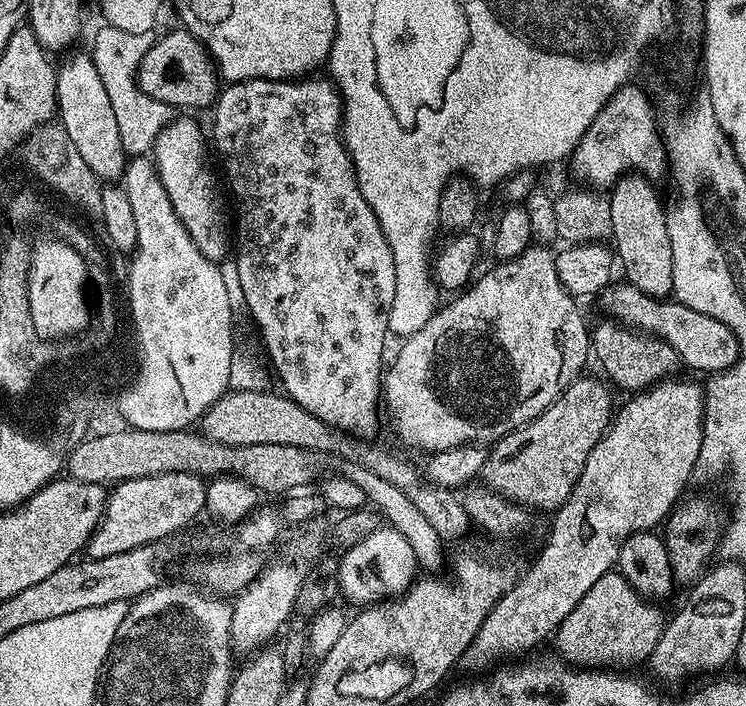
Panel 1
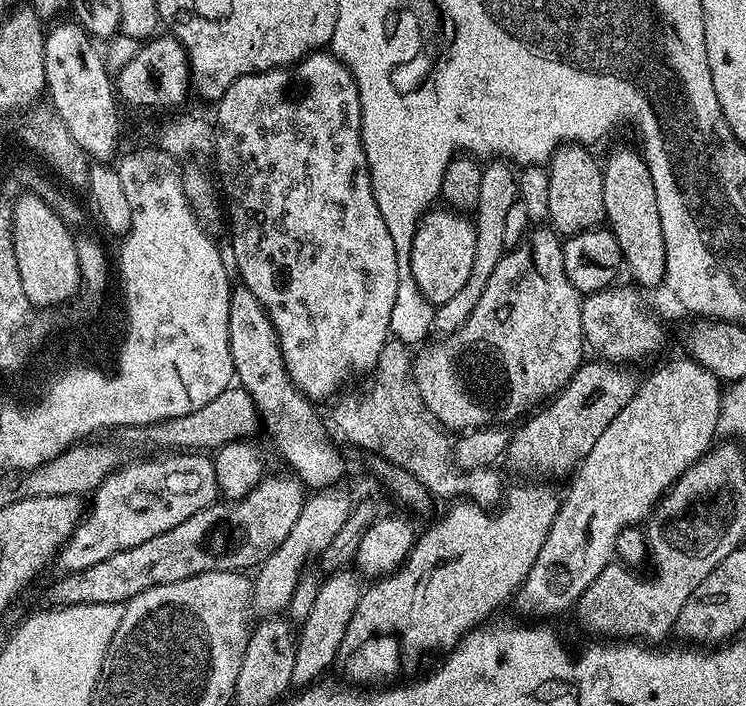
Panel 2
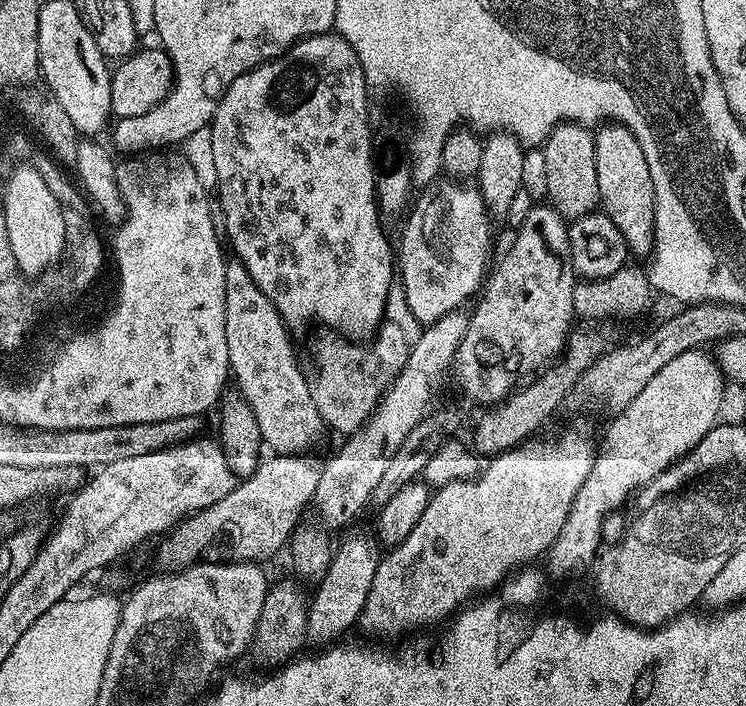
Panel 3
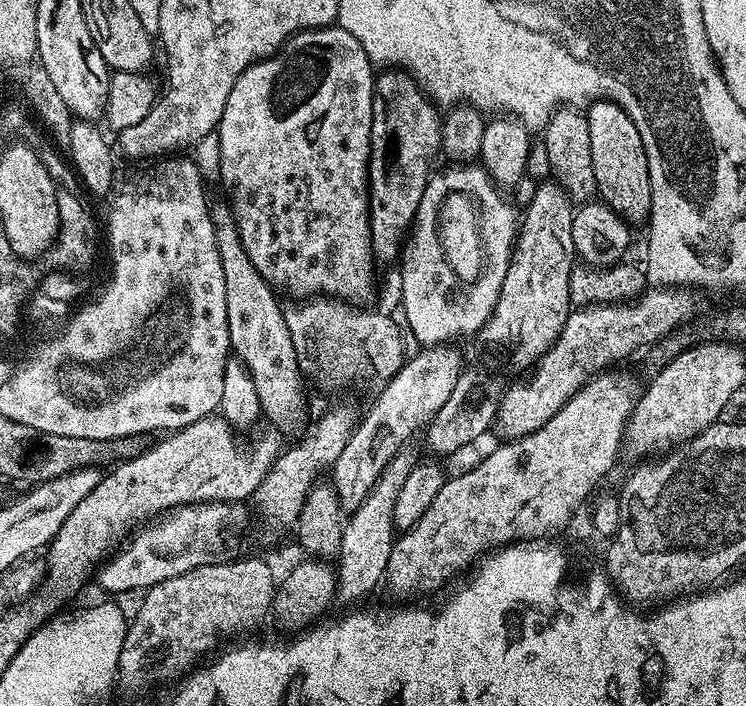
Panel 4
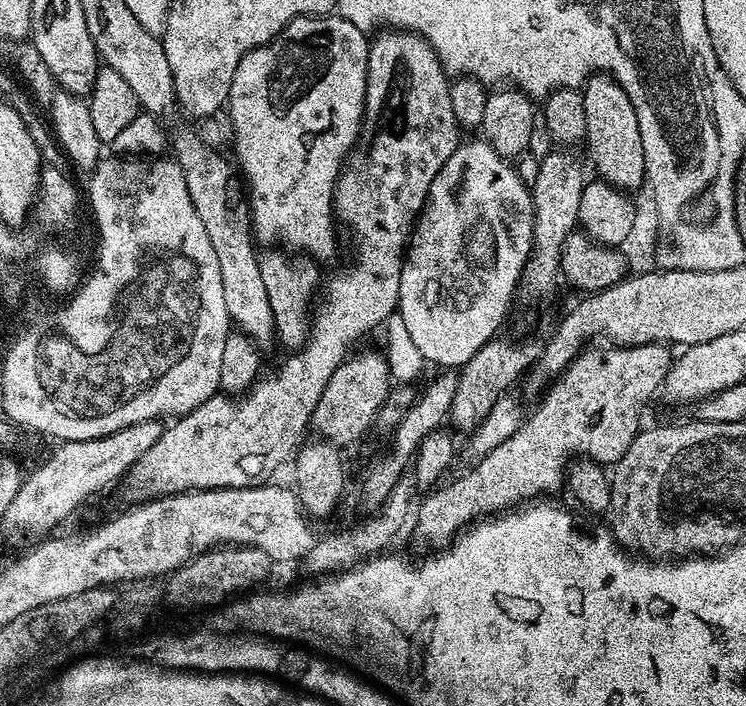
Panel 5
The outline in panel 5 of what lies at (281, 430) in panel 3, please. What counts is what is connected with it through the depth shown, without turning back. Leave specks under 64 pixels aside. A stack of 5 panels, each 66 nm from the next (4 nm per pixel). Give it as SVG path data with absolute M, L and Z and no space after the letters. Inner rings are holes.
M188 128L182 129L170 140L171 155L178 166L182 166L182 174L186 177L190 202L194 202L194 210L198 210L198 218L202 218L210 246L214 246L214 255L218 257L218 271L222 274L222 298L226 298L229 321L257 346L265 346L276 336L276 323L270 310L266 286L262 282L260 256L256 252L257 245L249 225L232 217L232 200L228 197L228 183L232 180L232 172L216 151L199 131L191 132Z

